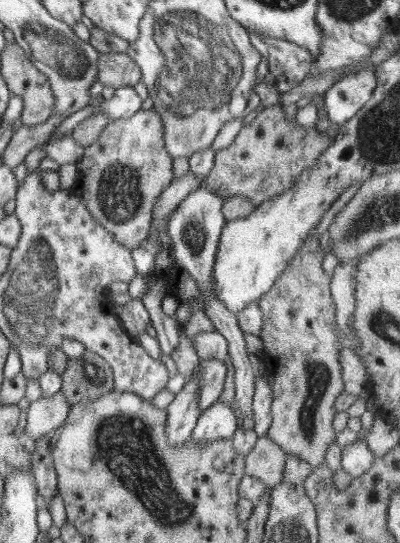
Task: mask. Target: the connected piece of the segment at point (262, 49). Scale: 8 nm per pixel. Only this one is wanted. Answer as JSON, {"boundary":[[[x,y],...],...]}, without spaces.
{"boundary":[[[250,33],[249,37],[252,46],[260,52],[260,56],[268,59],[269,72],[274,74],[276,80],[280,80],[276,84],[276,86],[280,86],[280,90],[286,92],[280,75],[286,76],[286,84],[290,84],[290,86],[299,85],[306,76],[309,76],[310,66],[315,62],[312,54],[306,48],[300,48],[284,39],[278,40],[256,33]]]}

